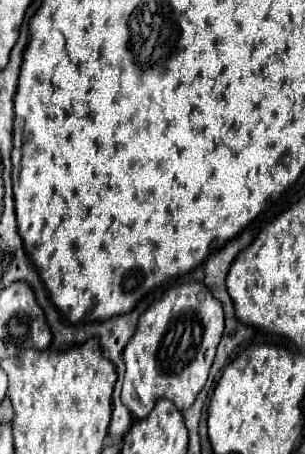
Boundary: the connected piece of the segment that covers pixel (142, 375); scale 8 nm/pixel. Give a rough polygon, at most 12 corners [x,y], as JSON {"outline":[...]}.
{"outline":[[199,283],[155,301],[129,339],[121,401],[143,419],[203,389],[223,307]]}

